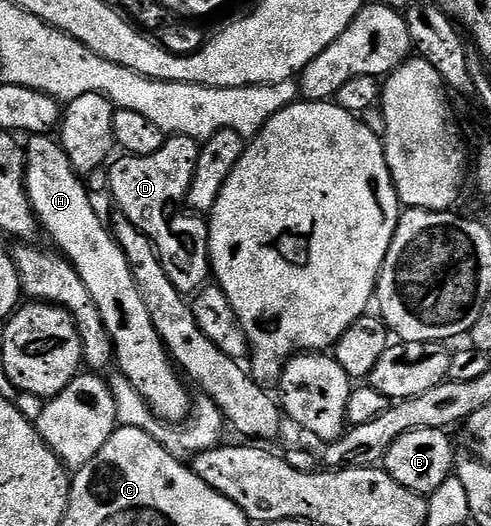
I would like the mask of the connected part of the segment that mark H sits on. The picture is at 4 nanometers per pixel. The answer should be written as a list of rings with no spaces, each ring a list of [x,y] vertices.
[[[35,136],[26,143],[27,176],[25,185],[31,207],[38,225],[47,229],[49,237],[55,241],[54,249],[70,262],[81,276],[81,284],[89,292],[92,304],[98,308],[101,324],[111,337],[113,358],[117,363],[118,373],[124,374],[133,388],[147,401],[149,408],[161,421],[170,424],[183,424],[192,416],[193,395],[187,391],[188,383],[181,377],[175,362],[167,349],[163,347],[161,336],[157,336],[157,328],[153,328],[153,319],[149,316],[149,308],[145,308],[145,300],[141,300],[141,288],[137,288],[137,280],[133,280],[133,272],[129,272],[129,260],[125,252],[117,244],[114,233],[103,223],[101,215],[95,211],[93,195],[84,186],[84,179],[73,168],[69,156],[63,151],[58,141],[51,136]]]

